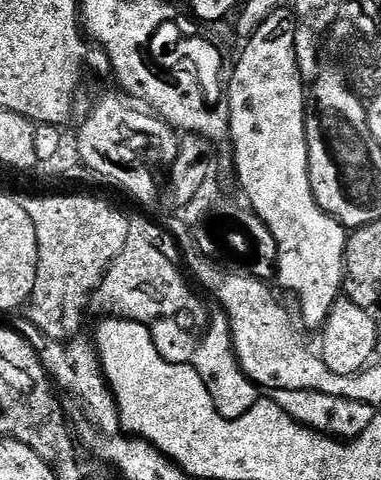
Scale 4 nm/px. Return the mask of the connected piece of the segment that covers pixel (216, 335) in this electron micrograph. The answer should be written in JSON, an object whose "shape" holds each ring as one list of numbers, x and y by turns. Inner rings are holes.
{"shape":[[211,305,207,311,207,328,203,336,198,336,198,343,191,359,191,366,197,369,201,381,205,381,205,389,209,389,211,405,222,419,236,419,261,398,260,388,242,371,238,357,235,355,234,341,231,337,230,323,227,315,218,305]]}

